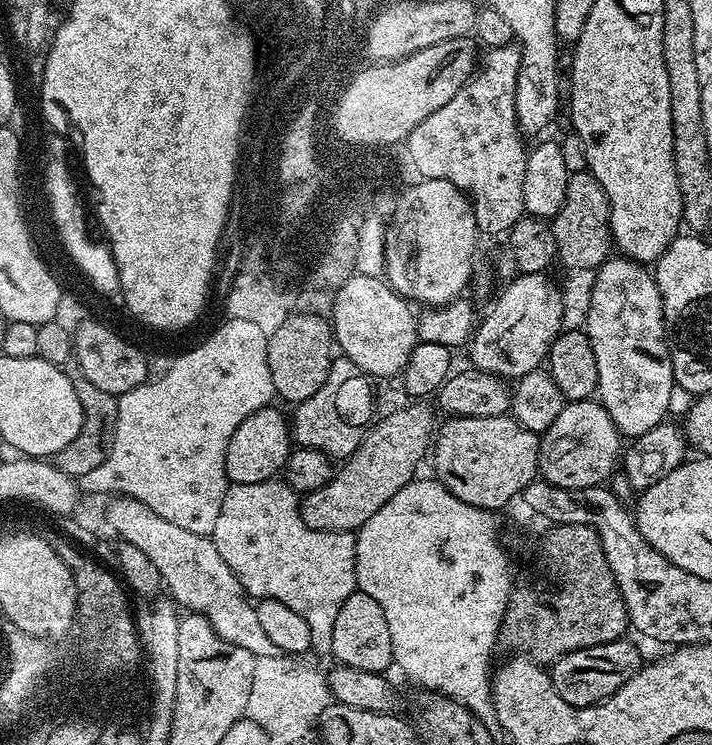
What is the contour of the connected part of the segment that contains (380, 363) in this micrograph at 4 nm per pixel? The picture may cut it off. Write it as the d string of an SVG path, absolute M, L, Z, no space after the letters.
M353 273L339 288L330 313L330 323L337 347L343 357L354 362L373 379L401 375L420 339L418 318L409 301L393 291L385 279L378 276Z

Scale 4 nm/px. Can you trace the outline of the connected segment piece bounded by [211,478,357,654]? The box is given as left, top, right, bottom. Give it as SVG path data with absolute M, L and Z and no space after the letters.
M273 478L253 484L229 483L218 522L214 522L211 539L218 553L229 566L249 597L286 602L290 610L302 614L310 626L311 651L331 653L334 642L334 621L342 602L350 598L356 586L356 538L349 532L319 532L303 521L300 513L301 497L283 479Z

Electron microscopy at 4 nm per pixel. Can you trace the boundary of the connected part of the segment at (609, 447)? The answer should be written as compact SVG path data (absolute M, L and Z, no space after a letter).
M595 399L565 403L562 414L540 436L539 475L563 488L594 488L608 482L622 456L622 437L603 404Z

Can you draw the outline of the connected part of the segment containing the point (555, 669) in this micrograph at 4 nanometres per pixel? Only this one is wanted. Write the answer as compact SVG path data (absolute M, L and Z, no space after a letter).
M621 638L614 642L568 652L561 660L551 665L550 675L554 690L558 690L558 694L562 694L562 698L570 702L570 706L581 708L600 704L613 696L619 688L626 686L626 682L630 682L630 678L634 678L641 666L639 650L628 638Z

